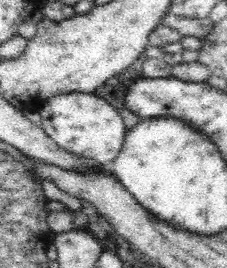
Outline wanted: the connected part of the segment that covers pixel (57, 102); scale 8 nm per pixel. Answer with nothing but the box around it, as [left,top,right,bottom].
[37,93,128,167]

